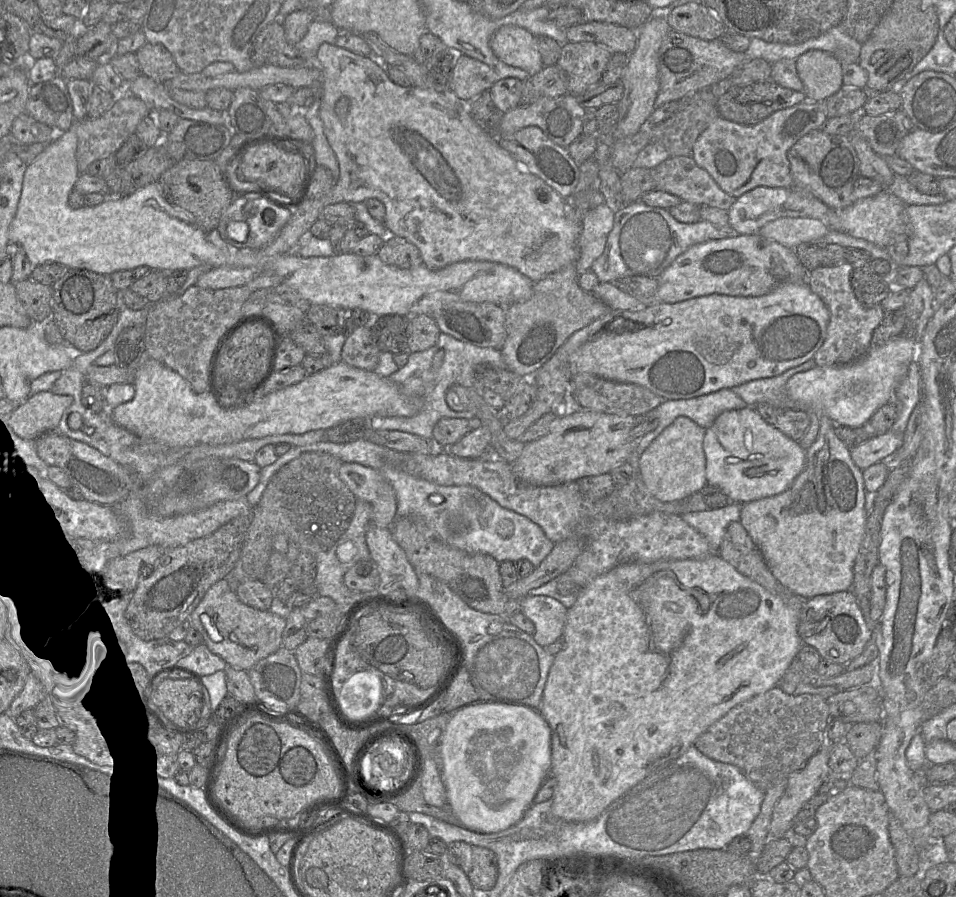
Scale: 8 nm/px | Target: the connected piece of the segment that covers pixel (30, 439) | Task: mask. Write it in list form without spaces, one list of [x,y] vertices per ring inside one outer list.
[[[50,391],[34,394],[10,412],[6,422],[6,433],[21,443],[34,443],[43,434],[54,432],[64,411],[69,408],[72,401],[71,396],[55,395]]]

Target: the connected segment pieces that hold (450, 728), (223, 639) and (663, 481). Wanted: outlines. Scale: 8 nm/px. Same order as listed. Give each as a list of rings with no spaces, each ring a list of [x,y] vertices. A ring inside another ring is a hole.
[[[477,702],[460,708],[446,726],[440,771],[448,804],[464,827],[495,833],[516,824],[551,773],[552,732],[539,712],[522,704]]]
[[[225,579],[208,589],[188,621],[200,632],[209,651],[221,657],[227,665],[243,671],[276,652],[284,642],[286,620],[272,611],[261,611],[242,603]]]
[[[678,417],[641,454],[638,472],[648,490],[660,501],[684,499],[708,485],[703,449],[705,428],[687,417]]]

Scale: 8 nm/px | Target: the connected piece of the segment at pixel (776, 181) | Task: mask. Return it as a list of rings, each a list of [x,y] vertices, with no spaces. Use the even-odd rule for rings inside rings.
[[[808,99],[793,107],[776,111],[752,126],[718,116],[695,142],[692,158],[723,191],[736,199],[756,187],[791,188],[793,176],[788,151],[807,133],[822,129],[827,119],[825,102]]]

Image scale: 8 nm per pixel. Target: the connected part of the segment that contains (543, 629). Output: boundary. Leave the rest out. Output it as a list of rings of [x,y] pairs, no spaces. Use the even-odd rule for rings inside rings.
[[[528,595],[522,599],[522,613],[535,626],[532,637],[544,648],[562,637],[567,611],[568,609],[553,597]]]

